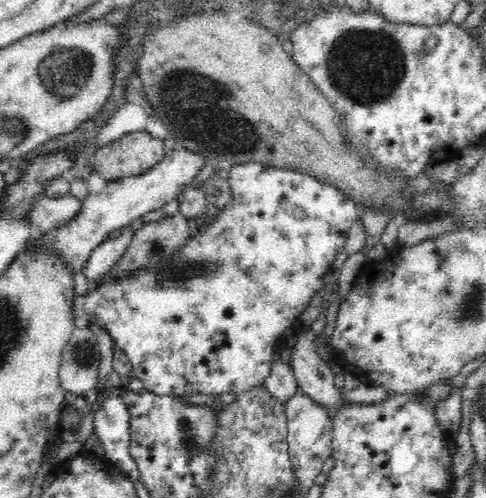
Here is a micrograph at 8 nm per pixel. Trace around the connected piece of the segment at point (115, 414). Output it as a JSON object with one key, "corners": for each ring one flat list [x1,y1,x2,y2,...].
{"corners":[[118,395,109,396,94,416,93,432,104,448,102,457,116,465,132,482,136,482,141,480,141,476,129,451,130,419,124,400]]}

